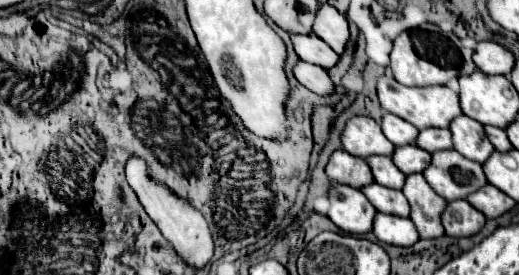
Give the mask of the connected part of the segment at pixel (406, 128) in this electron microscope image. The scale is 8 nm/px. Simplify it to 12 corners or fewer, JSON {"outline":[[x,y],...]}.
{"outline":[[386,112],[380,126],[396,146],[416,144],[410,122]]}

